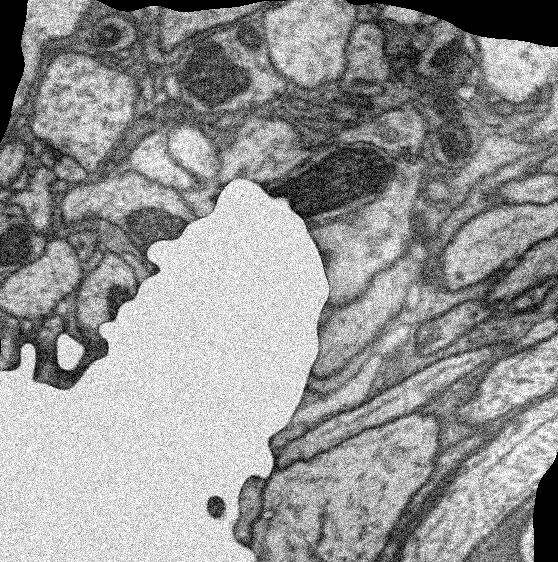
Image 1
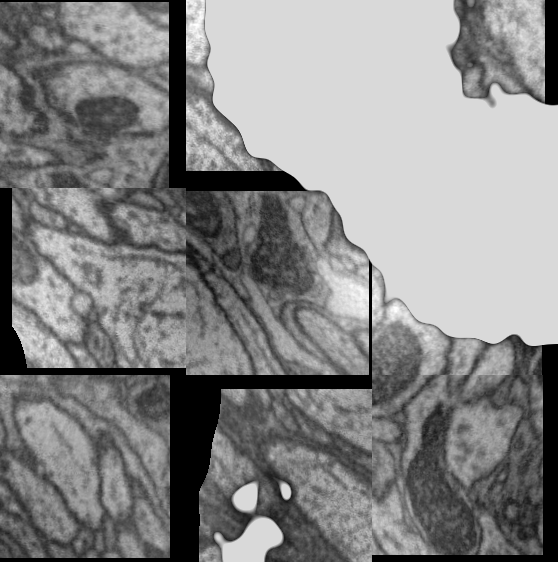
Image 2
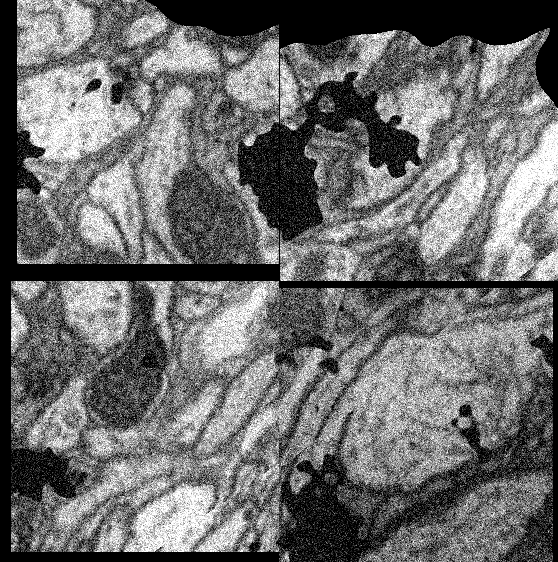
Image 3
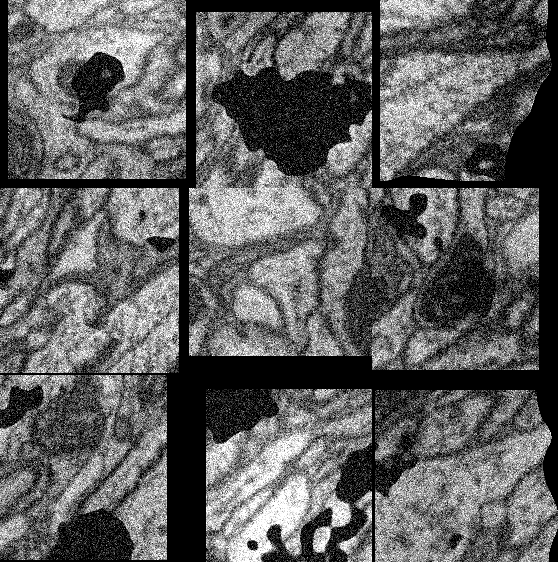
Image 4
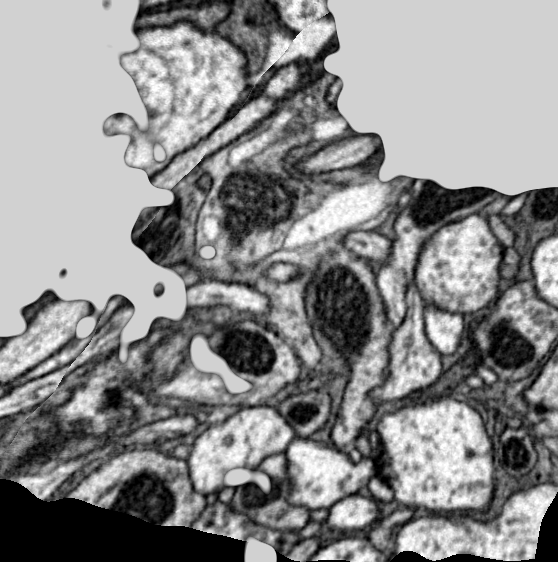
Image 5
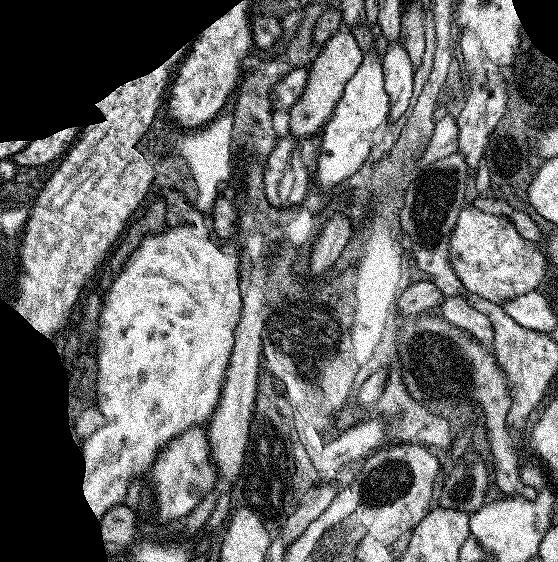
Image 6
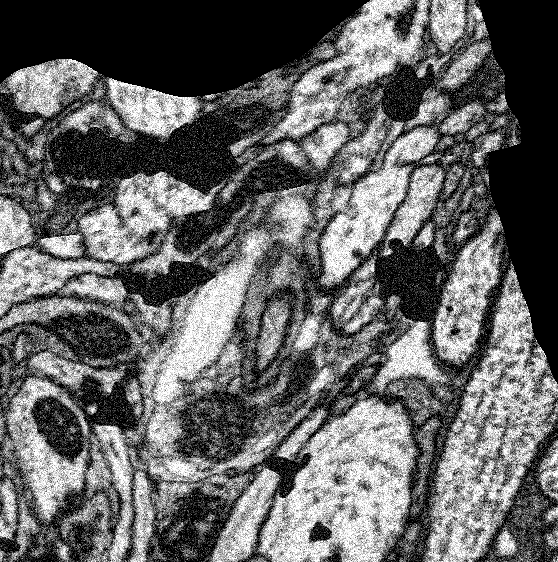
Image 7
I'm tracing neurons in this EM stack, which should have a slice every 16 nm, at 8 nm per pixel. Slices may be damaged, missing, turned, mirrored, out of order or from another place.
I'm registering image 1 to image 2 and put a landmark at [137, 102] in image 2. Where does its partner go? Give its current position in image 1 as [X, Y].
[110, 282]

